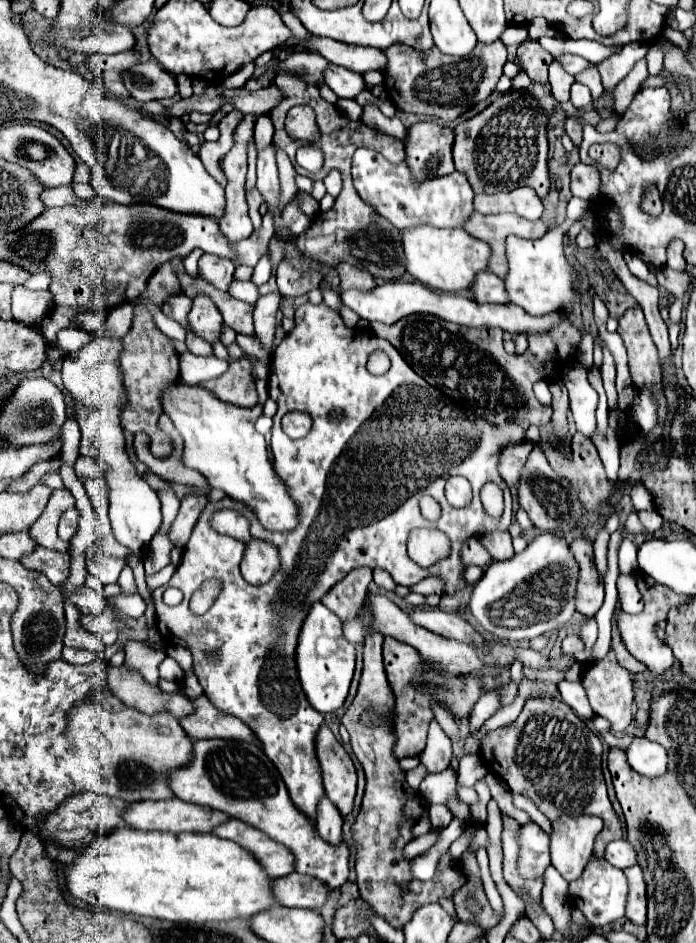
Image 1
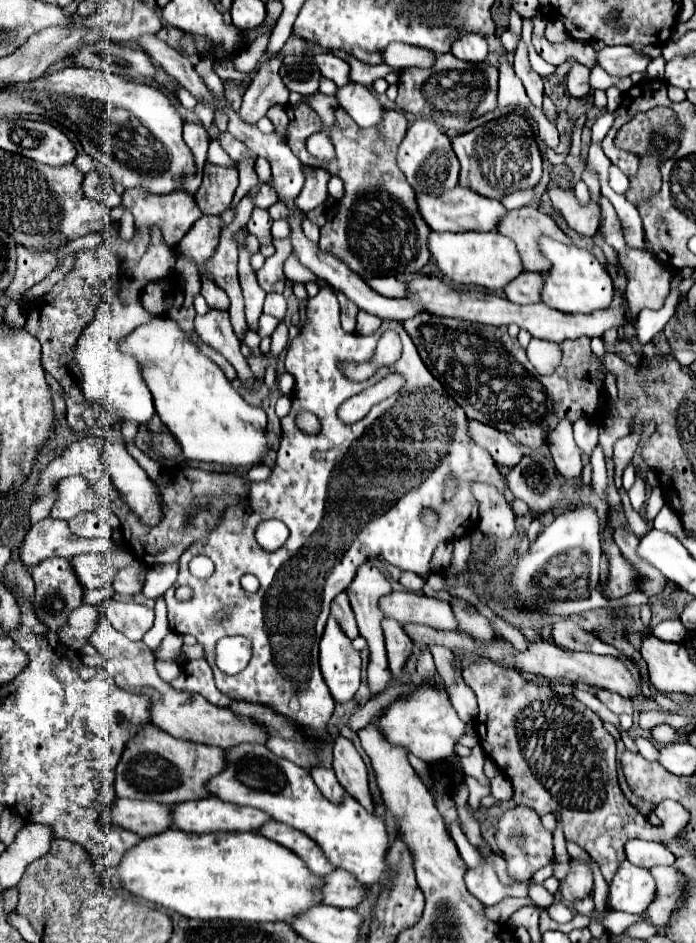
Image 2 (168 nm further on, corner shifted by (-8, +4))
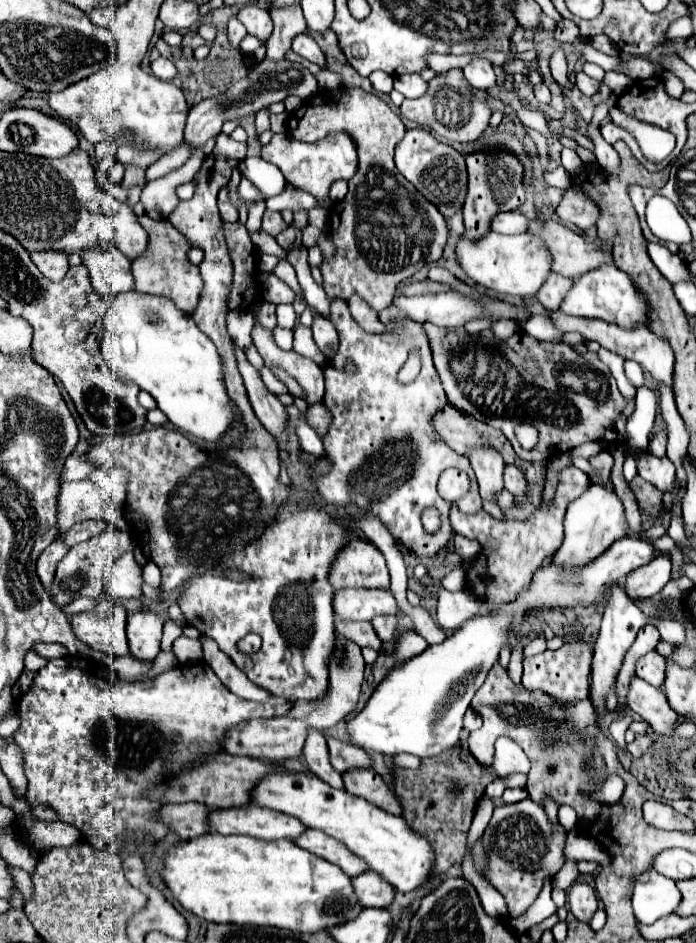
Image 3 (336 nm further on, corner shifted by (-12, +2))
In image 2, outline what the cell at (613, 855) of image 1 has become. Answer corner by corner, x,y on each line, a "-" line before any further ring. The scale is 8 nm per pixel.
628,840
624,846
626,860
640,868
652,868
658,864
670,866
674,862
672,852
666,852
666,848
658,842
646,842
646,840

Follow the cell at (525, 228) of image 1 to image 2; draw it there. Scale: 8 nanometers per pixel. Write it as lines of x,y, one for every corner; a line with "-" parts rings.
532,206
506,212
500,218
496,232
500,232
502,236
510,238
516,244
524,264
524,272
544,272
544,268
548,268
548,260
540,256
536,244
540,234
546,234
564,244
572,244
572,240
556,226
556,222
548,214

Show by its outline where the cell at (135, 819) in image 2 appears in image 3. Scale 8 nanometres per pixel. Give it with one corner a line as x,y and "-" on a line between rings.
200,802
188,804
168,804
160,810
160,820
170,826
182,840
198,838
208,834
208,814
210,808

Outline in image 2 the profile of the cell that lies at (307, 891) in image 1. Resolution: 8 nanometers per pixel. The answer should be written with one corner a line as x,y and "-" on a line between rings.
334,870
322,878
322,904
336,906
336,908
354,908
362,896
364,888
358,880
352,880
352,874
344,870

